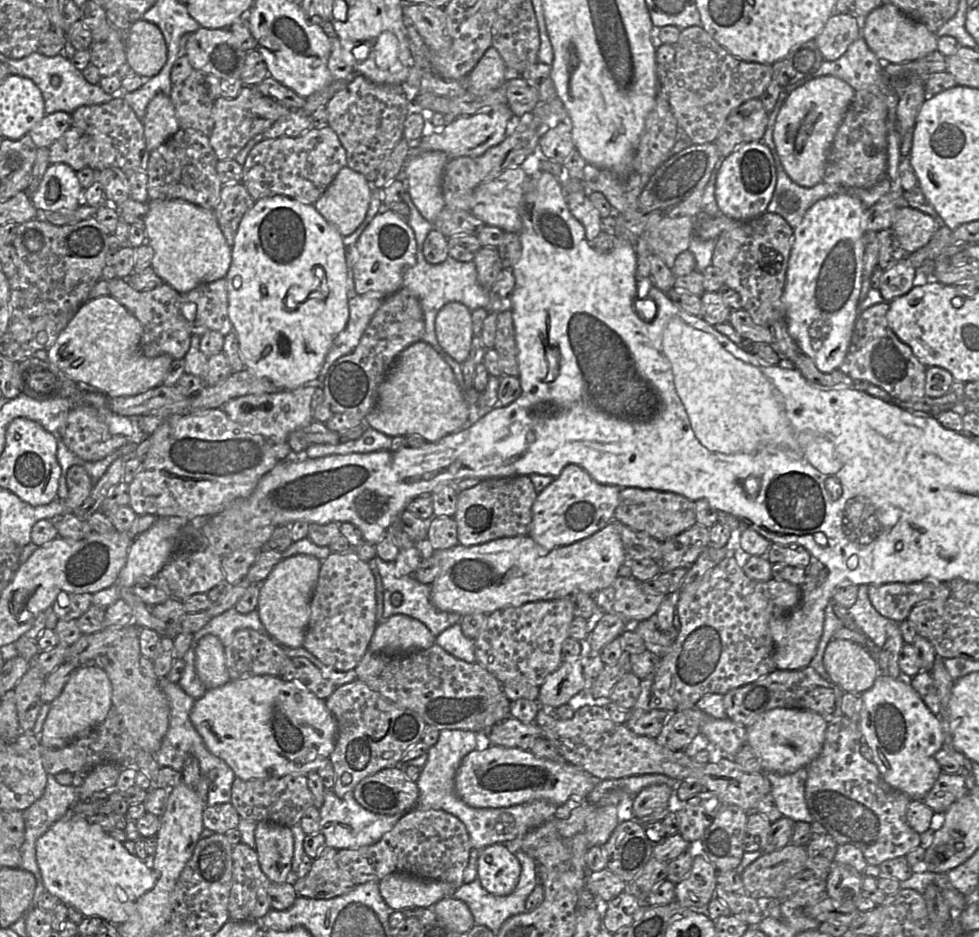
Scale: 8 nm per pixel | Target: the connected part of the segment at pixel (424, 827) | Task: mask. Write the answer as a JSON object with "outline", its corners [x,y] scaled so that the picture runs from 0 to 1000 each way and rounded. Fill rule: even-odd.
{"outline":[[[421,863],[411,869],[403,882],[383,901],[365,906],[345,907],[344,920],[349,927],[360,934],[364,945],[377,940],[388,941],[396,933],[411,931],[434,939],[458,941],[468,948],[474,942],[473,933],[478,923],[481,907],[476,882],[467,872],[453,864]]]}

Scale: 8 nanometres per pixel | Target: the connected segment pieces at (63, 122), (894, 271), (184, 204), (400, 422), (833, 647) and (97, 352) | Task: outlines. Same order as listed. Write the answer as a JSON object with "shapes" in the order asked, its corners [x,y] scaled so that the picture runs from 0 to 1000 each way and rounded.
{"shapes":[[[[68,120],[47,122],[29,142],[38,158],[52,156],[70,137],[74,136],[74,124]]],[[[925,273],[910,286],[903,288],[898,307],[903,322],[910,322],[927,313],[934,305],[935,296],[936,286]]],[[[184,212],[156,213],[156,215],[152,213],[151,221],[152,221],[151,228],[147,237],[148,257],[149,257],[148,259],[151,259],[156,266],[157,273],[155,276],[154,284],[159,290],[159,292],[166,299],[168,302],[171,302],[172,304],[177,306],[184,314],[187,314],[187,313],[191,313],[195,311],[196,308],[200,307],[204,303],[215,302],[215,301],[231,296],[233,288],[235,286],[235,283],[236,283],[237,265],[236,263],[233,261],[230,255],[230,252],[228,251],[228,248],[224,241],[219,224],[209,223],[204,220],[201,220],[199,218],[196,218],[196,217],[193,217],[191,215],[184,213]]],[[[433,364],[420,367],[404,382],[386,413],[380,439],[373,445],[373,453],[397,466],[430,465],[435,473],[443,473],[478,454],[480,436],[473,416],[467,409],[461,392],[448,377]]],[[[850,682],[842,696],[841,710],[848,728],[865,740],[883,740],[899,720],[894,701],[866,683]]],[[[111,315],[103,316],[90,320],[81,328],[69,347],[49,372],[49,385],[86,416],[102,418],[110,425],[137,423],[164,411],[177,385],[170,378],[156,382],[149,381],[143,371],[145,358],[145,347],[138,337],[117,318]]]]}

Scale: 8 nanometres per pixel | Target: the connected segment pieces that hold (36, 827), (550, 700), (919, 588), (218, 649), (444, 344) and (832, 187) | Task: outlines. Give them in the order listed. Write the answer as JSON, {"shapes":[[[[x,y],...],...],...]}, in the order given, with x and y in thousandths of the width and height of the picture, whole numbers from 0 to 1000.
{"shapes":[[[[49,826],[44,848],[22,867],[26,878],[26,896],[21,904],[22,918],[20,926],[32,931],[37,938],[33,968],[38,967],[41,956],[47,951],[37,919],[37,899],[57,876],[61,875],[67,869],[72,861],[81,855],[81,845],[81,840],[62,838],[54,827]]],[[[596,700],[577,701],[551,733],[552,755],[570,756],[597,740]]],[[[939,620],[933,622],[904,622],[887,624],[891,647],[904,660],[920,665],[934,647],[941,642],[966,640],[972,636],[965,621]]],[[[212,677],[202,685],[199,713],[211,736],[226,733],[236,726],[231,712],[230,691],[222,679]]],[[[460,322],[449,330],[444,340],[444,355],[448,368],[470,388],[478,382],[481,372],[481,333],[472,323]]],[[[819,84],[811,90],[807,90],[798,94],[798,98],[795,102],[790,117],[784,122],[784,132],[778,148],[779,153],[787,159],[787,162],[791,170],[794,188],[793,200],[782,225],[785,227],[792,227],[797,229],[810,244],[812,244],[818,238],[824,224],[835,215],[848,209],[857,208],[863,204],[863,201],[868,201],[866,199],[860,199],[856,196],[847,196],[842,193],[839,193],[838,195],[827,201],[819,200],[807,191],[798,175],[790,148],[790,140],[793,126],[795,124],[799,111],[807,101],[807,99],[809,99],[812,95],[818,93],[823,86],[825,86],[825,84]]]]}

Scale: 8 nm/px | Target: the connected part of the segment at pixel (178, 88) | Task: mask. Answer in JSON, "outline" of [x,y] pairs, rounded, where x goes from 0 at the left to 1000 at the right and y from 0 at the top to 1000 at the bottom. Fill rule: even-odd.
{"outline":[[[198,75],[186,89],[176,92],[173,101],[186,138],[198,138],[213,146],[219,137],[218,110],[209,80]]]}

